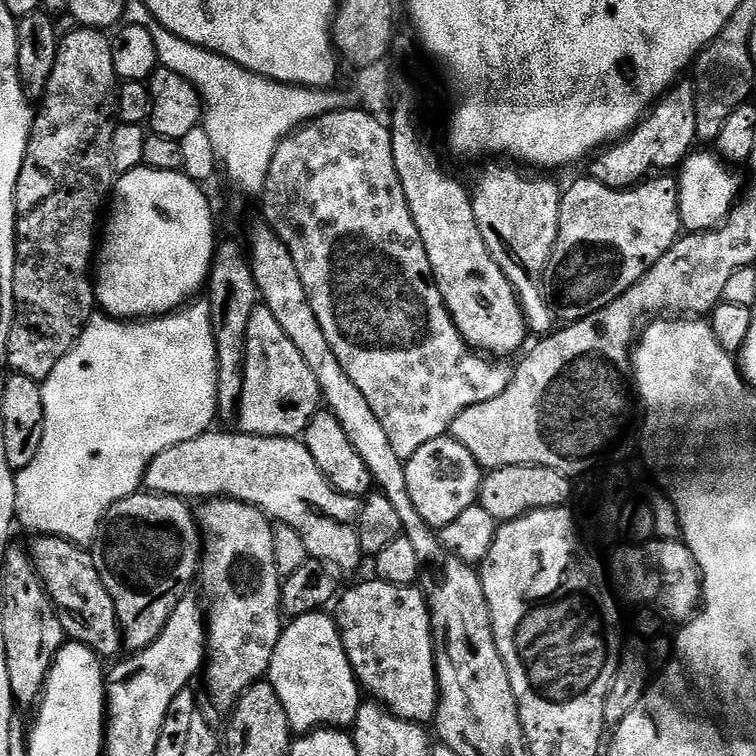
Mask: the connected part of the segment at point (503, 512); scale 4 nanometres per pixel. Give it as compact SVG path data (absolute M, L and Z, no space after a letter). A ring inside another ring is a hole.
M507 464L504 468L493 468L483 473L480 482L480 498L478 506L490 514L498 522L516 520L527 512L537 512L547 508L565 507L573 499L574 484L569 477L564 476L558 470L550 470L550 466L538 466L537 464Z

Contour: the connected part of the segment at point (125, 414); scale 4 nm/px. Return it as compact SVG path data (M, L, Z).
M189 302L177 308L176 311L162 316L137 318L131 322L118 320L107 314L93 315L82 330L76 345L66 354L66 358L62 358L62 362L58 362L58 366L54 366L48 379L43 381L44 429L42 430L42 446L38 446L38 454L34 454L34 462L30 462L30 466L19 469L15 473L16 520L19 523L24 523L32 531L32 534L57 536L81 546L91 545L96 538L96 531L100 529L96 504L107 506L141 491L144 471L155 456L162 454L162 450L166 450L170 446L178 446L178 442L190 442L190 438L198 438L213 427L212 419L215 421L218 416L216 411L216 387L218 386L216 347L210 322L210 306L207 302L196 303Z

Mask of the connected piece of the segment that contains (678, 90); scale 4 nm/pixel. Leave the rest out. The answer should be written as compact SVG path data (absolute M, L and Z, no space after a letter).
M681 78L651 105L650 111L631 132L601 147L591 157L591 179L612 190L635 188L657 174L679 169L684 159L697 147L696 86L691 79Z

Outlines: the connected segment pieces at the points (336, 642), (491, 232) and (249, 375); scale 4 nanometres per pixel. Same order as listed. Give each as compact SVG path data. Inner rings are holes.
M327 611L298 616L283 625L266 680L274 686L293 733L315 732L318 728L348 730L356 723L362 689L346 658L336 621Z
M511 163L488 164L480 172L476 180L476 189L471 189L474 219L478 222L478 230L482 230L482 239L486 241L486 250L498 262L502 274L514 286L518 302L524 311L524 320L528 323L529 333L548 334L553 331L552 316L554 309L544 291L544 271L550 262L550 254L554 250L554 242L558 238L558 218L560 217L561 185L556 185L548 174L532 174L527 176L519 172Z
M258 306L250 314L250 326L246 334L246 362L244 363L244 385L238 409L239 431L250 436L303 437L308 424L321 411L322 397L314 374L294 342L286 338L286 330L278 326L274 314Z

